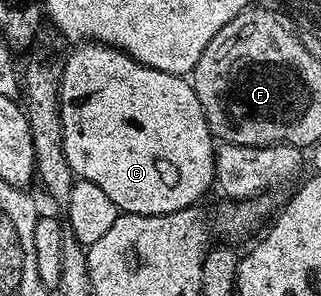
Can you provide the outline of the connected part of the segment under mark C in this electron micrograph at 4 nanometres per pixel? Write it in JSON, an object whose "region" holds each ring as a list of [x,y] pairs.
{"region":[[[84,42],[73,48],[76,49],[67,53],[65,73],[62,74],[60,86],[62,146],[73,175],[86,182],[94,182],[94,186],[99,186],[114,201],[114,206],[120,209],[121,213],[161,216],[199,205],[201,203],[199,200],[207,194],[208,187],[213,187],[216,179],[216,148],[214,137],[208,131],[206,114],[202,114],[198,94],[194,94],[191,83],[185,77],[146,68],[134,58],[127,56],[125,52],[121,52],[118,48],[109,48],[107,44]]]}

